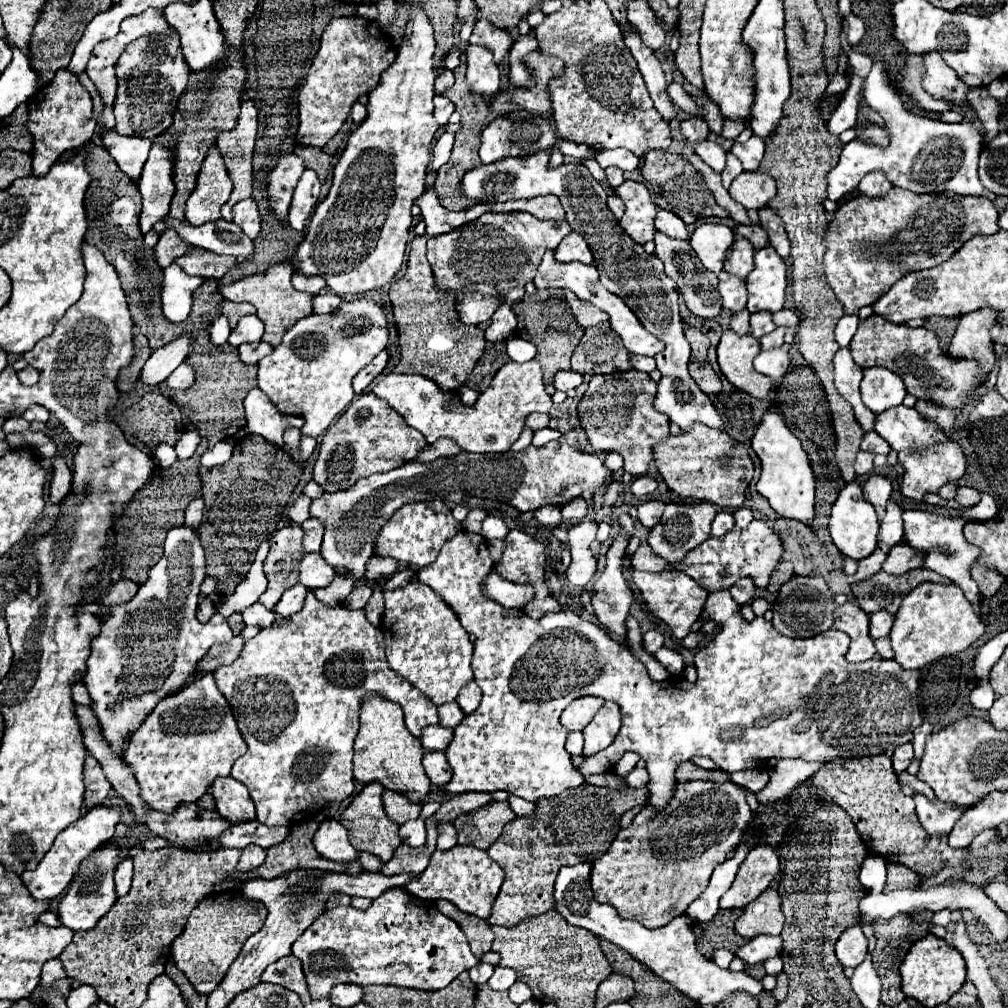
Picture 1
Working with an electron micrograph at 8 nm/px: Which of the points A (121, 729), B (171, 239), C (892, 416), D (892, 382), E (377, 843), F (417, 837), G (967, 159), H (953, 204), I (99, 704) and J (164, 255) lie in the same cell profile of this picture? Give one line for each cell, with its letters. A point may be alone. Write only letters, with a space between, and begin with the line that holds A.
A I
B J
C
D
E
F
G
H

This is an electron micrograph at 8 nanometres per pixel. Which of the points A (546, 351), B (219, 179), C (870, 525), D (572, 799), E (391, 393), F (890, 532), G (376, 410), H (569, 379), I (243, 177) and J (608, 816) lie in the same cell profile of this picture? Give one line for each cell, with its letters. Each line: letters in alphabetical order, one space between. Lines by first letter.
A
B
C
D J
E
F
G
H
I

